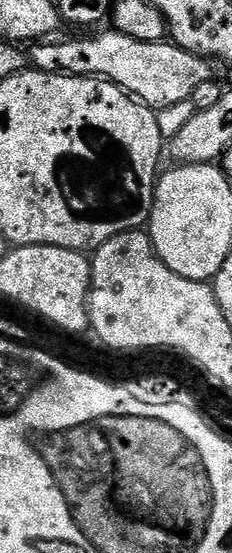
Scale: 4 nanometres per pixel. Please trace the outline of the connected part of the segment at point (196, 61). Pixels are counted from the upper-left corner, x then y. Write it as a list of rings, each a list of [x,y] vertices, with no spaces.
[[[109,30],[97,36],[84,34],[81,40],[49,38],[30,48],[30,64],[37,72],[65,76],[95,76],[110,80],[129,96],[153,110],[174,107],[192,100],[202,82],[213,79],[213,65],[193,52],[182,50],[171,42],[138,42],[126,34]]]

